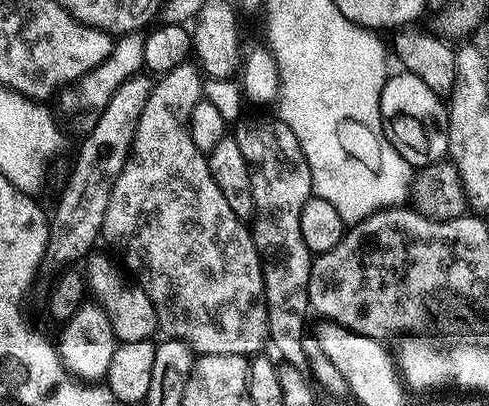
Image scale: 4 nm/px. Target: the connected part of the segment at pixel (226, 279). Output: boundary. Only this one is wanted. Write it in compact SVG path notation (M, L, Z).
M188 62L177 66L173 70L162 73L152 83L149 102L145 102L145 110L141 110L139 121L135 127L135 136L131 142L131 153L127 157L123 169L113 182L113 190L109 194L109 204L105 206L103 218L102 239L107 239L107 244L112 253L121 261L122 267L133 277L134 283L143 288L145 294L153 304L156 311L156 322L158 331L164 337L172 340L180 340L191 347L192 352L199 356L212 356L213 354L233 354L234 356L246 356L248 358L262 353L268 347L269 322L266 316L266 299L263 296L263 265L258 250L255 248L254 238L251 236L250 227L237 215L229 202L225 202L225 194L213 182L213 176L207 166L207 156L197 146L193 146L193 138L187 129L188 118L193 112L193 106L201 99L204 99L203 92L204 77L200 69L194 63Z

